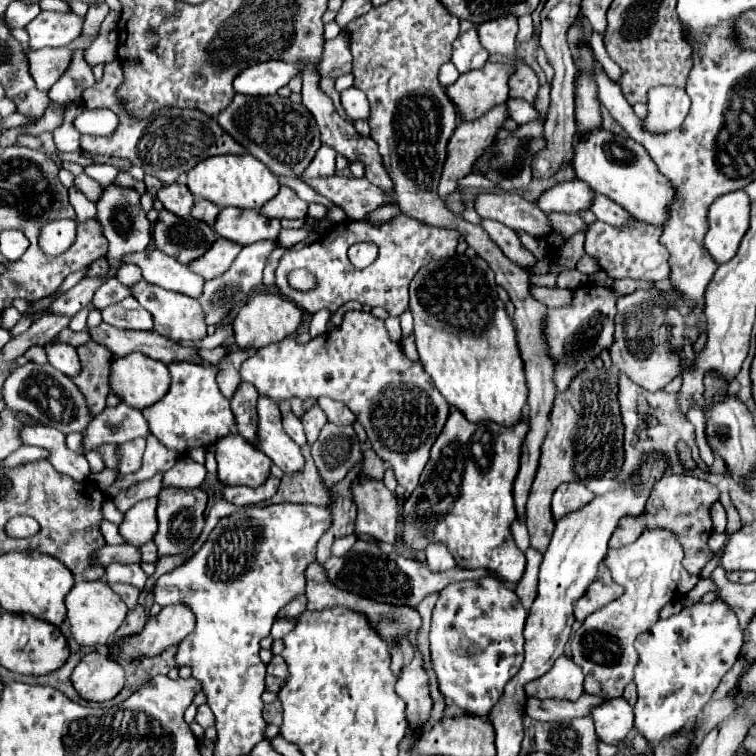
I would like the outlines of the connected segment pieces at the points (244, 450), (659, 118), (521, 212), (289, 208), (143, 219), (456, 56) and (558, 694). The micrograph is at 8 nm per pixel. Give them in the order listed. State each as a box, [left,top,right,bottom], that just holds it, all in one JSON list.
[[215,432,271,488],[643,86,689,132],[475,192,549,238],[261,186,307,218],[97,182,151,268],[451,28,489,74],[525,656,583,700]]

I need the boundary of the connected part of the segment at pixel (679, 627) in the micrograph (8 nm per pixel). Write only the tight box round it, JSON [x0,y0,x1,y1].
[635,604,743,744]

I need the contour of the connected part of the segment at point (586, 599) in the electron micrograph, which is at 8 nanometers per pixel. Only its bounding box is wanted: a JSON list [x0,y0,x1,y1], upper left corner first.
[575,564,623,622]

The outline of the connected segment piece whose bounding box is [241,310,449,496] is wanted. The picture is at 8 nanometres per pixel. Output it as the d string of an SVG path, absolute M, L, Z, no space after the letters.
M363 310L347 312L339 328L309 344L297 344L295 338L287 338L281 344L257 350L243 362L241 378L251 382L259 396L271 396L275 402L319 396L345 402L363 424L371 448L393 466L397 482L407 490L407 496L417 488L433 440L449 414L447 400L437 392L423 366L419 362L411 364L401 346L391 342L385 322Z

